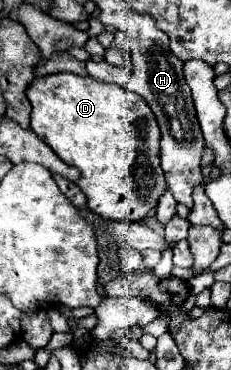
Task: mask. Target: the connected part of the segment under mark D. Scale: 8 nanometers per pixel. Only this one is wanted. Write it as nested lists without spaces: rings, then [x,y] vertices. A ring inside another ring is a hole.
[[[69,72],[35,78],[27,88],[27,98],[33,106],[31,128],[37,132],[67,164],[79,168],[81,176],[75,182],[87,196],[87,208],[105,220],[117,222],[141,222],[157,208],[159,198],[167,192],[167,182],[159,170],[159,124],[145,100],[139,94],[129,92],[117,84],[105,84],[91,76],[77,76]]]

